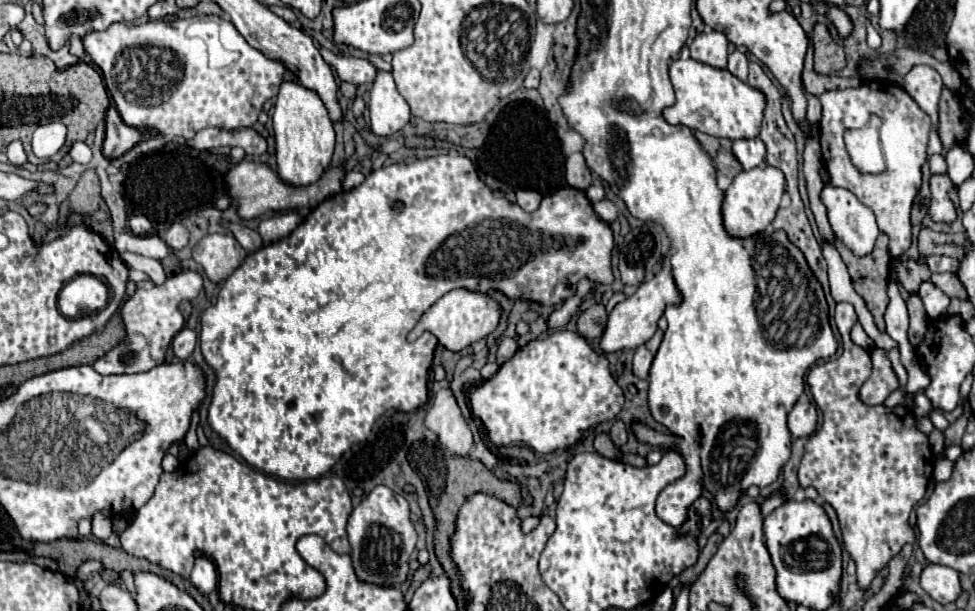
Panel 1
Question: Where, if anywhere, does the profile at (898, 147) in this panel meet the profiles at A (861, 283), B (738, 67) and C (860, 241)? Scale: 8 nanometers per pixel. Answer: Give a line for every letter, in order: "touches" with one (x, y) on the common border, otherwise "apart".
A: touches (888, 243)
B: apart
C: touches (860, 202)

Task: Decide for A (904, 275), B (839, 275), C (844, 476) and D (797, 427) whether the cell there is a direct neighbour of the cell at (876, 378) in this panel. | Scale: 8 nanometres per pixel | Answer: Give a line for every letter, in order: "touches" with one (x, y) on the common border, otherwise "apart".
A: apart
B: touches (882, 348)
C: touches (863, 383)
D: apart

